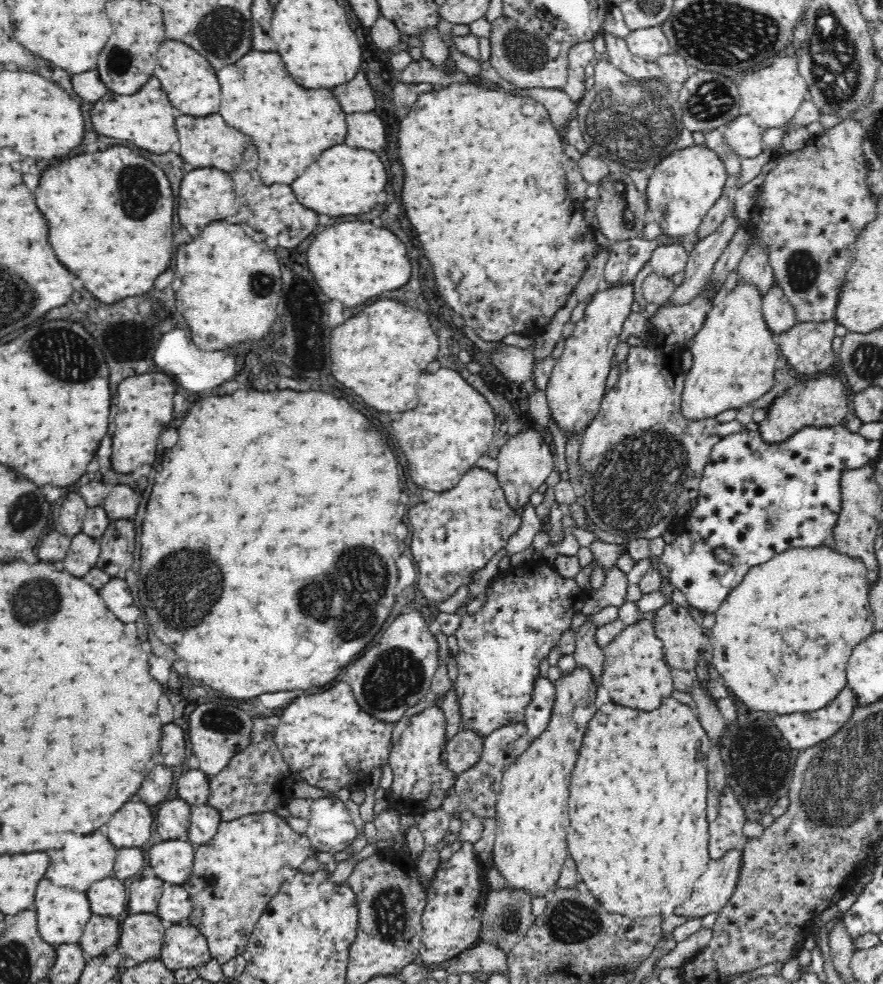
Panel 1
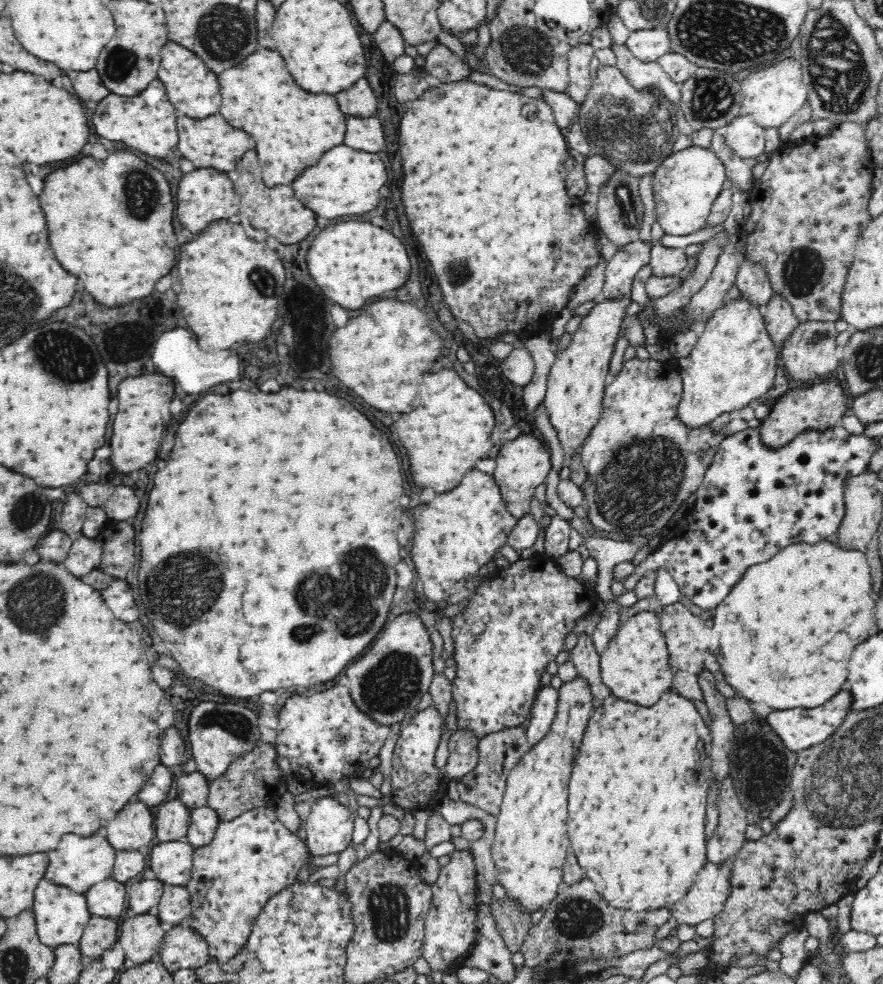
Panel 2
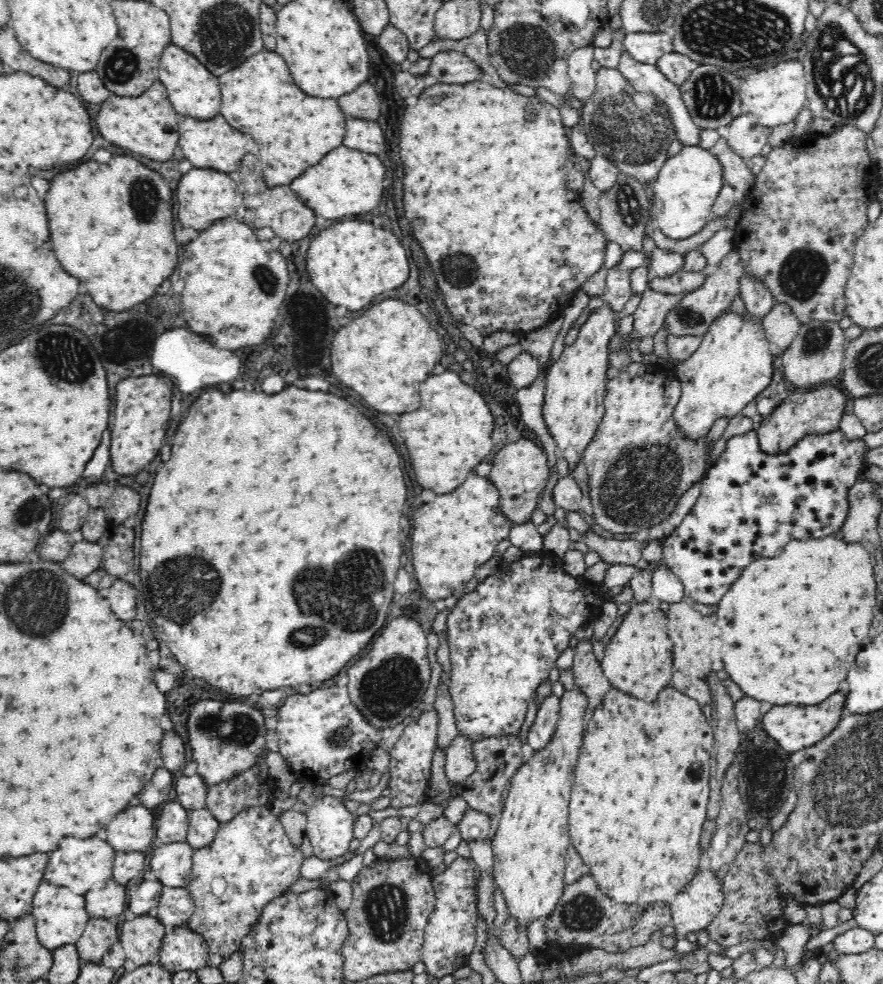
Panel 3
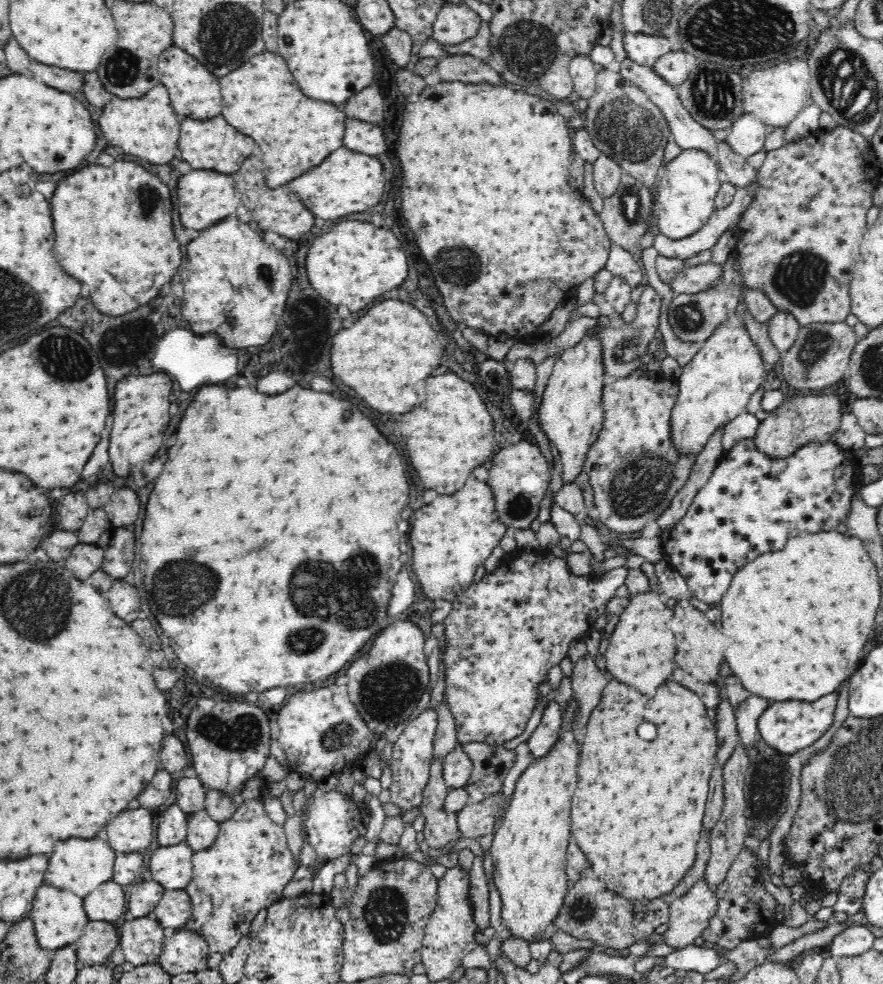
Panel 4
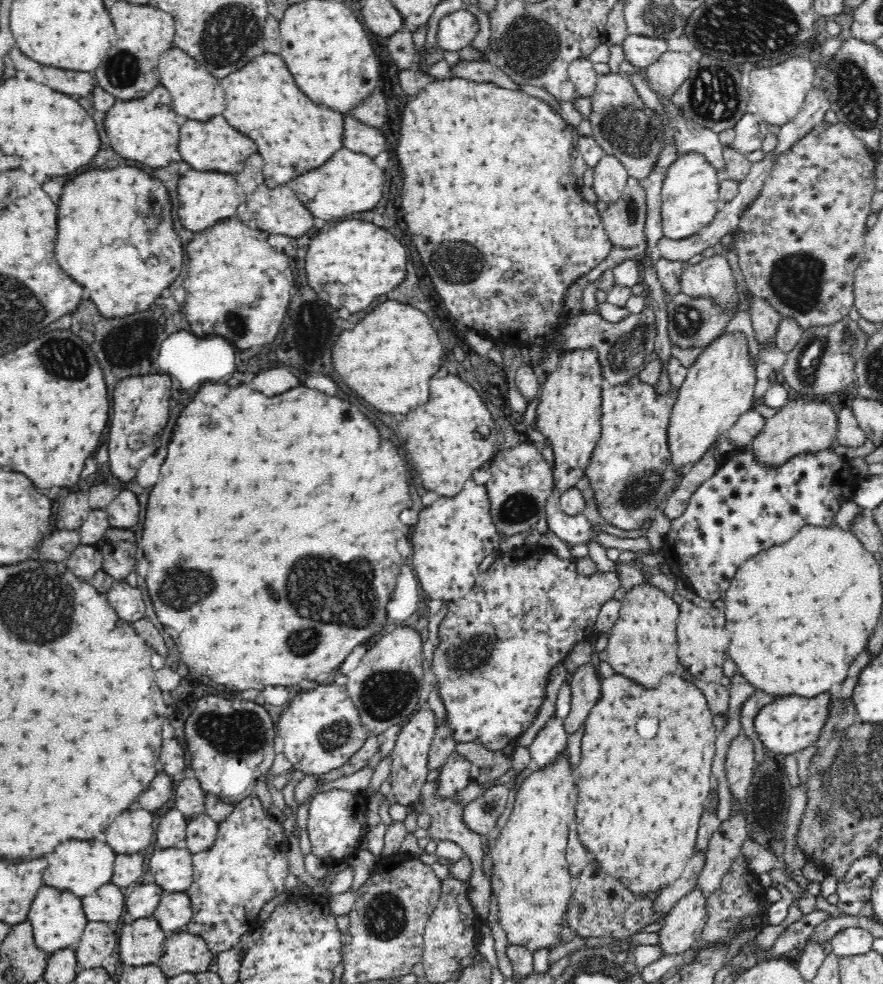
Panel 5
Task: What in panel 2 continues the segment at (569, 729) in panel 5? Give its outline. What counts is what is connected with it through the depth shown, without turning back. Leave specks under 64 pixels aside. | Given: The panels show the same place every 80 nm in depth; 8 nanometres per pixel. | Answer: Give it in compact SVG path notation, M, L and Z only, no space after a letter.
M581 635L578 643L570 654L570 659L577 672L577 677L586 681L590 695L592 695L592 707L602 704L604 698L611 695L611 689L602 680L600 667L600 654L594 647L591 637Z

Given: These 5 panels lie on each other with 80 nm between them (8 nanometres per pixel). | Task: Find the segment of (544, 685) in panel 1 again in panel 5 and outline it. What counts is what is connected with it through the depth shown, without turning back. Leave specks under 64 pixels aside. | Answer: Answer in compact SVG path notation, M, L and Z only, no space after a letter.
M552 715L532 743L527 746L532 756L532 767L544 771L560 761L567 750L568 738L563 719Z

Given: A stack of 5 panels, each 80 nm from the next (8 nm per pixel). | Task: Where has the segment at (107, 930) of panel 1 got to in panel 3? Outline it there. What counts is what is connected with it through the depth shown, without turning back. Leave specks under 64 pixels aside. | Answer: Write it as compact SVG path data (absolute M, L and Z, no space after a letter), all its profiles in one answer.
M90 920L86 923L81 937L76 941L75 947L79 960L83 963L98 964L104 954L112 950L112 946L119 941L116 921Z

